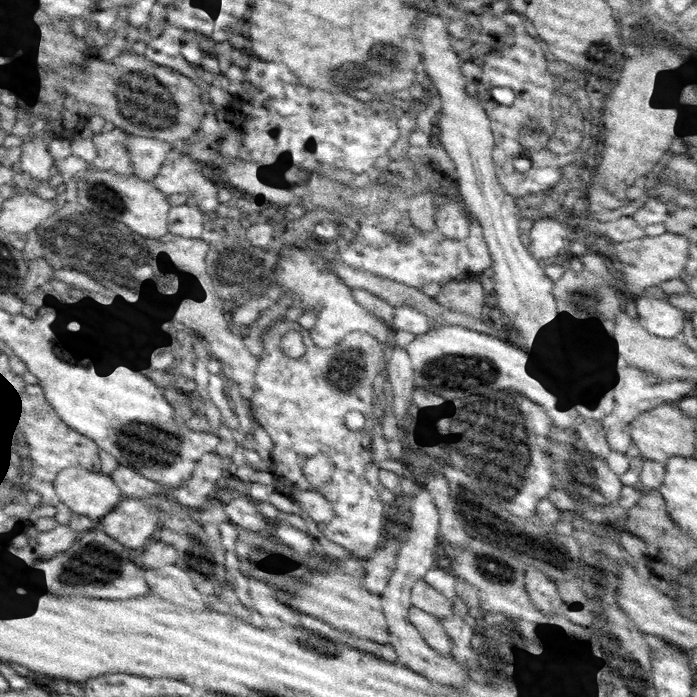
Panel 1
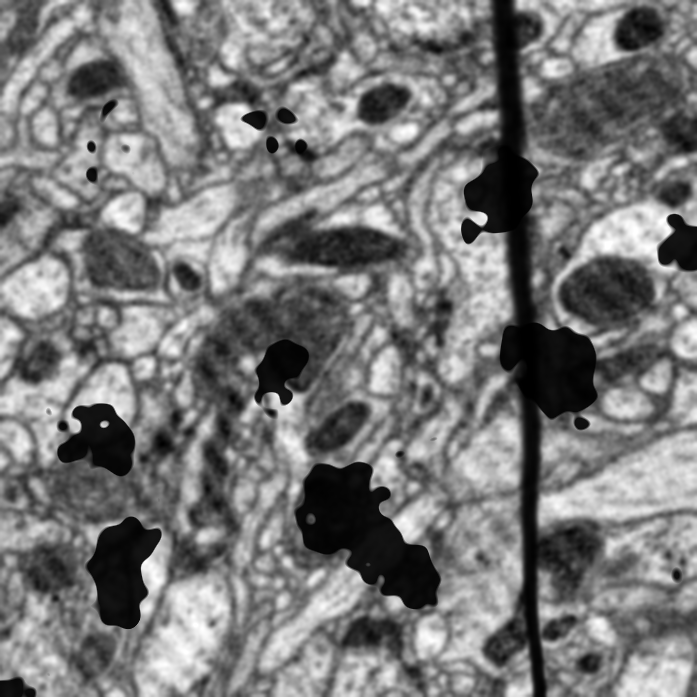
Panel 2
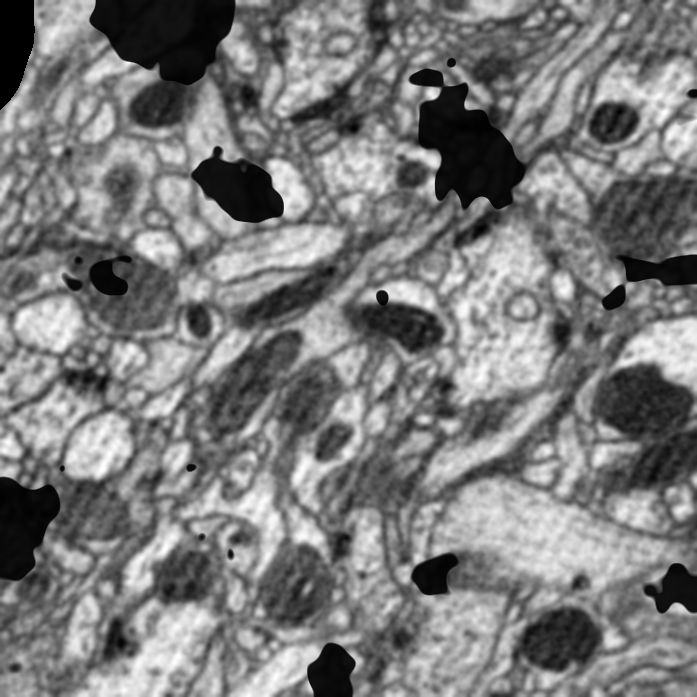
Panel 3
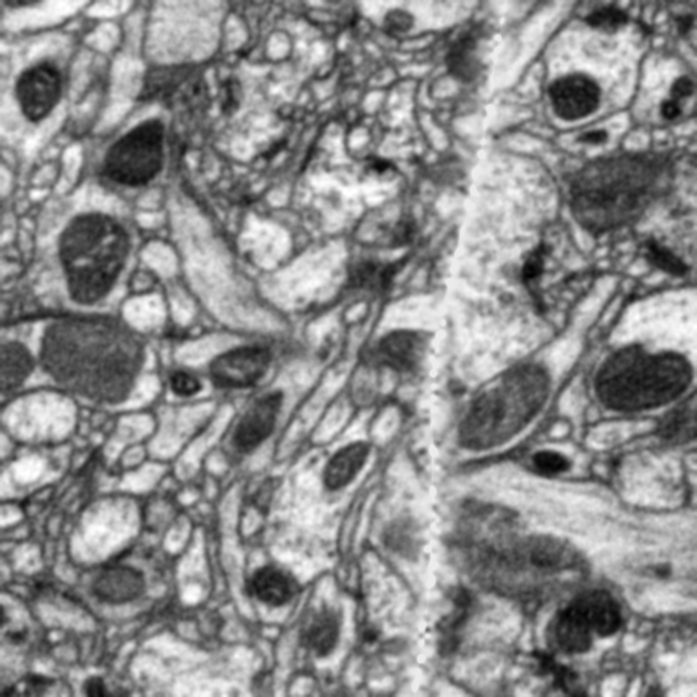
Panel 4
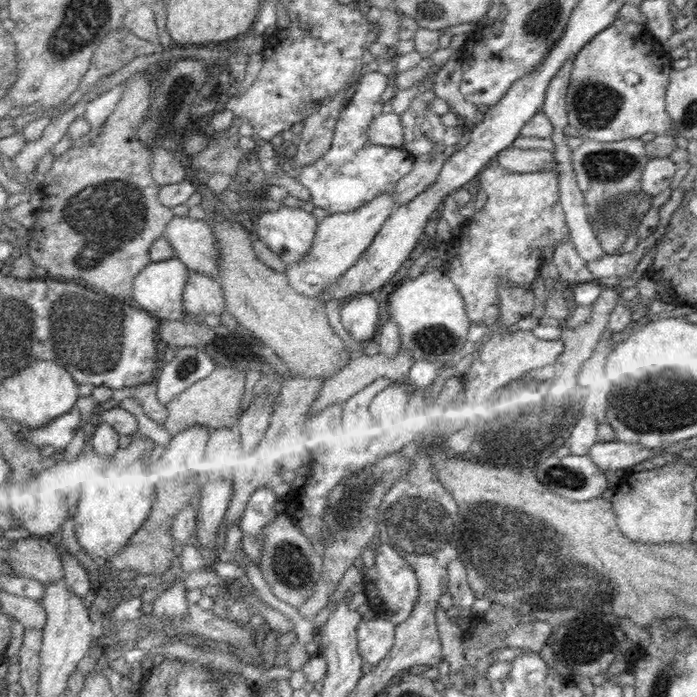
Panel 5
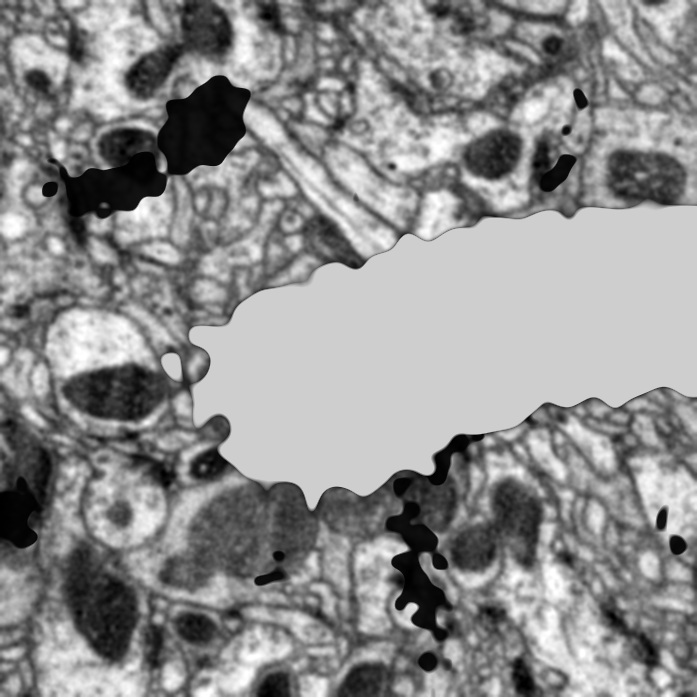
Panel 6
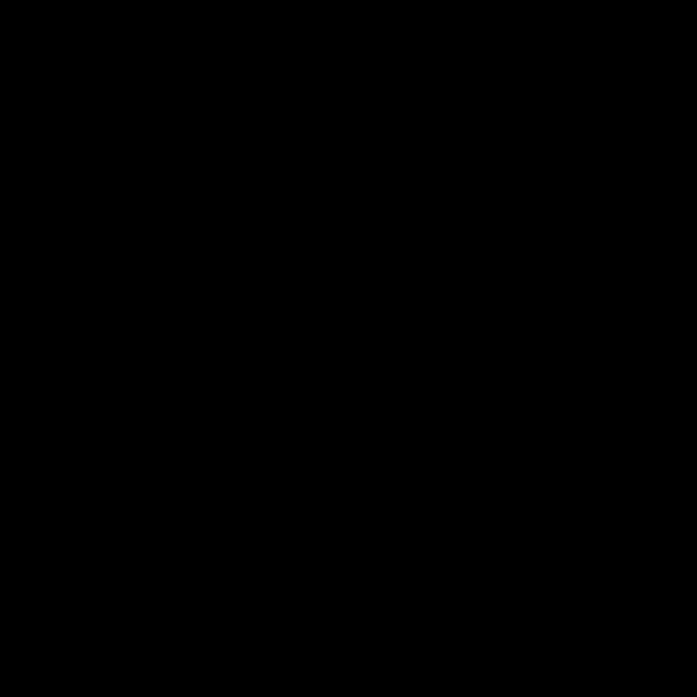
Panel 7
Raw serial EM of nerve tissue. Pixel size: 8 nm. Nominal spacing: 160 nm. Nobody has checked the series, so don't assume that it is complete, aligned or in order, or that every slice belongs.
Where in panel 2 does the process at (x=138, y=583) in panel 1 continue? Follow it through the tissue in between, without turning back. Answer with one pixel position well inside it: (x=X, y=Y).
(x=692, y=404)

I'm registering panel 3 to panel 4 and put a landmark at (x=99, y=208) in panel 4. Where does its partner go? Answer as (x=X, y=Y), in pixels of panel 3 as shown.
(x=136, y=140)

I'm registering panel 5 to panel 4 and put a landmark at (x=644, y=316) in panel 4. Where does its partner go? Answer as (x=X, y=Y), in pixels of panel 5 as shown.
(x=647, y=344)

